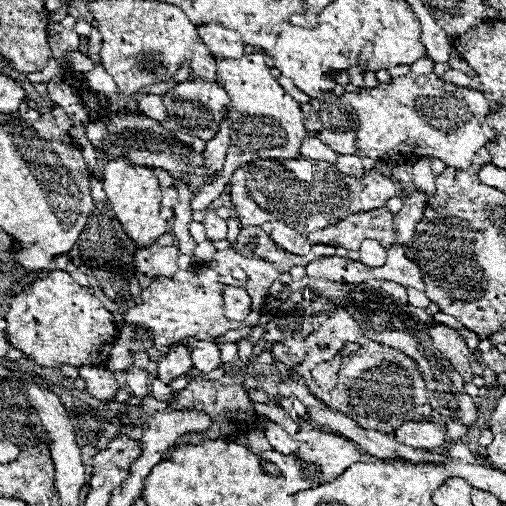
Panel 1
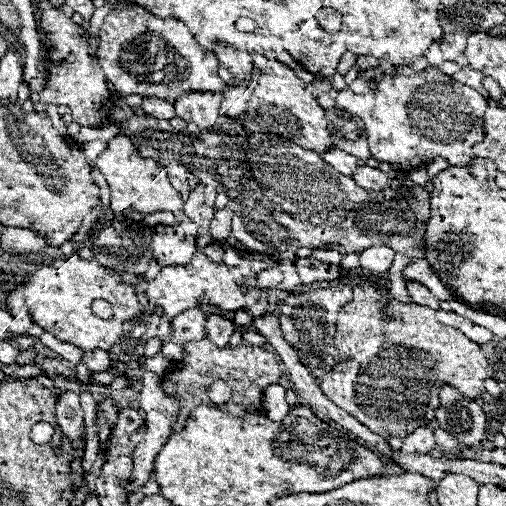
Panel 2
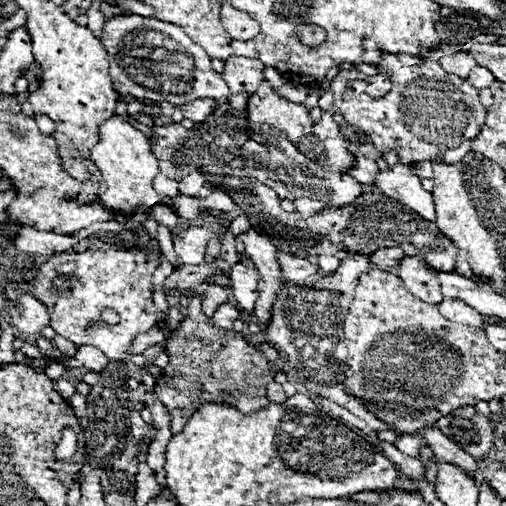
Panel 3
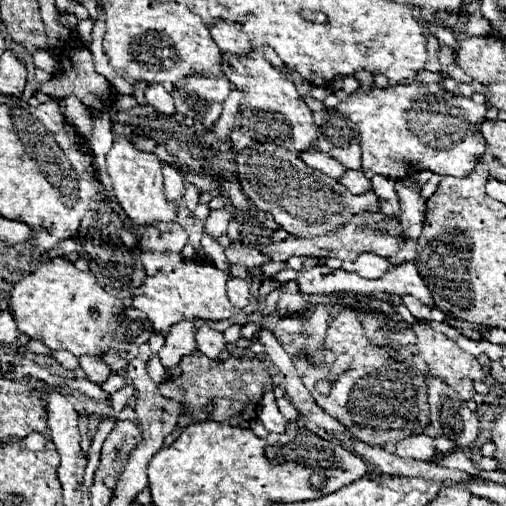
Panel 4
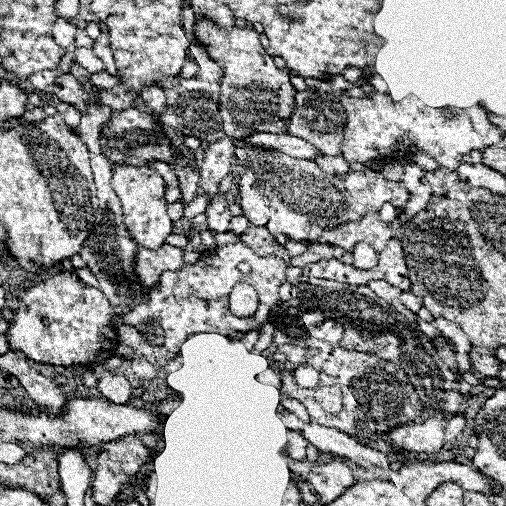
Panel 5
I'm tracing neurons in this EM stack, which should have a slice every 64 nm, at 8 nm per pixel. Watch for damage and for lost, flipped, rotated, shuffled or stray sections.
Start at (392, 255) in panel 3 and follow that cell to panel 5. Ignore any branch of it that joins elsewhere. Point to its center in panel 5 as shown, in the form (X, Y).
(366, 257)

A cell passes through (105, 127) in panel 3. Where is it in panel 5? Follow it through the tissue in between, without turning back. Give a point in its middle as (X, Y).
(143, 194)

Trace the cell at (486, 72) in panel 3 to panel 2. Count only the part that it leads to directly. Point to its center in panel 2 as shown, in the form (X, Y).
(468, 77)

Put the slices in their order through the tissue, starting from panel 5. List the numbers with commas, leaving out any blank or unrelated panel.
5, 1, 4, 2, 3

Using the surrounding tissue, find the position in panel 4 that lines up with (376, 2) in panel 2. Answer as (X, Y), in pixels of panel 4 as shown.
(370, 9)

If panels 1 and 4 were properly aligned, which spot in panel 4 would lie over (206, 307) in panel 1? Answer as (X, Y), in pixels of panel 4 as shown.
(207, 295)

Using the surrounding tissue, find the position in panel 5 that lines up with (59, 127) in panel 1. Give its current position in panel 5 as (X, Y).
(66, 125)

